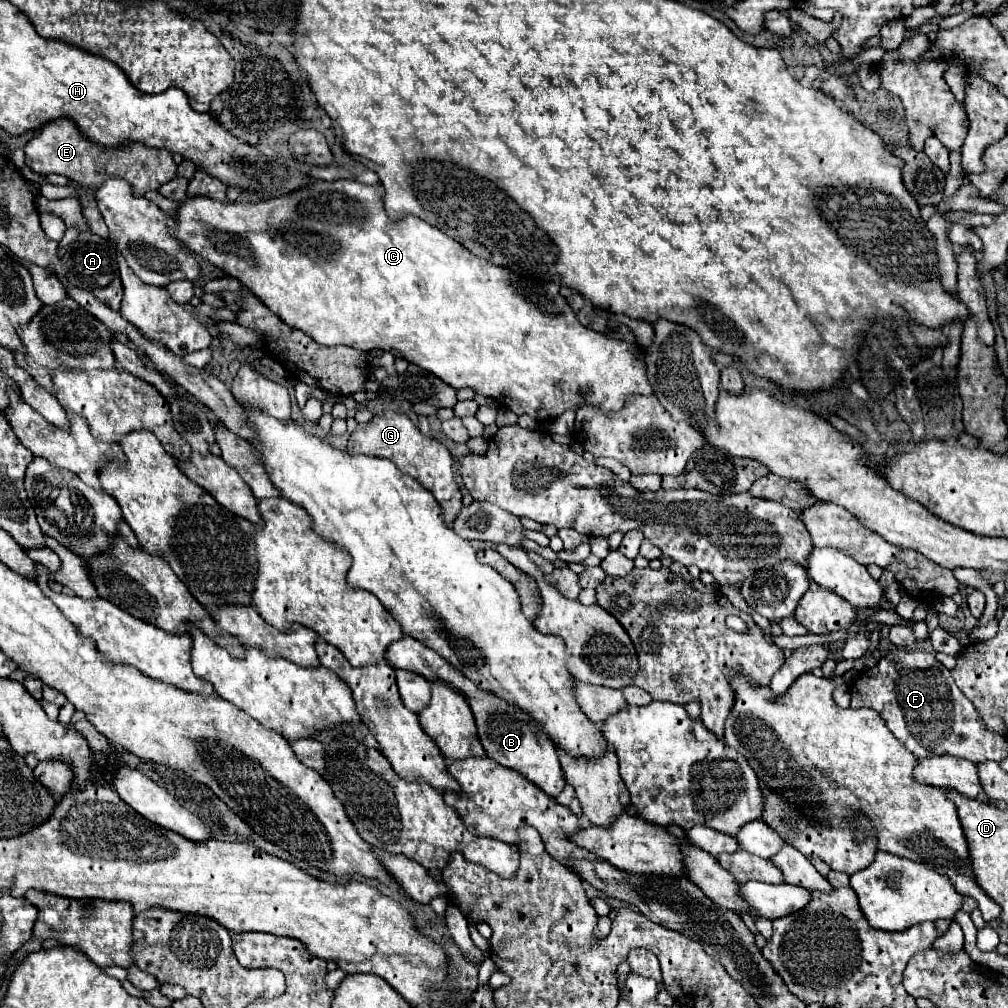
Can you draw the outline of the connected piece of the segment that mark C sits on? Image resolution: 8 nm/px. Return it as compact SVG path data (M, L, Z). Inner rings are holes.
M338 179L338 181L314 181L306 187L300 187L292 193L260 199L256 203L220 203L210 197L190 197L180 201L176 213L176 233L174 237L186 245L190 251L200 255L202 259L210 261L230 277L238 279L242 285L246 285L272 313L276 313L282 321L292 325L294 329L304 331L314 341L322 345L348 345L360 351L370 349L384 349L394 353L394 357L402 357L410 363L416 363L418 367L434 373L436 377L444 379L454 389L472 387L476 393L482 393L486 397L494 397L502 407L510 407L516 415L528 413L536 421L554 419L562 415L566 409L580 407L584 403L588 405L602 405L608 399L608 411L618 411L622 407L622 401L626 399L626 393L652 393L652 387L646 377L646 365L644 357L640 353L638 345L630 345L620 339L606 337L602 333L590 331L576 319L576 313L568 305L568 301L560 295L558 283L540 283L532 279L524 279L504 267L498 267L486 259L480 259L472 255L464 245L444 235L440 229L432 227L430 223L422 221L416 215L406 215L400 221L392 221L384 213L382 205L382 189L380 185L364 185L354 179Z

